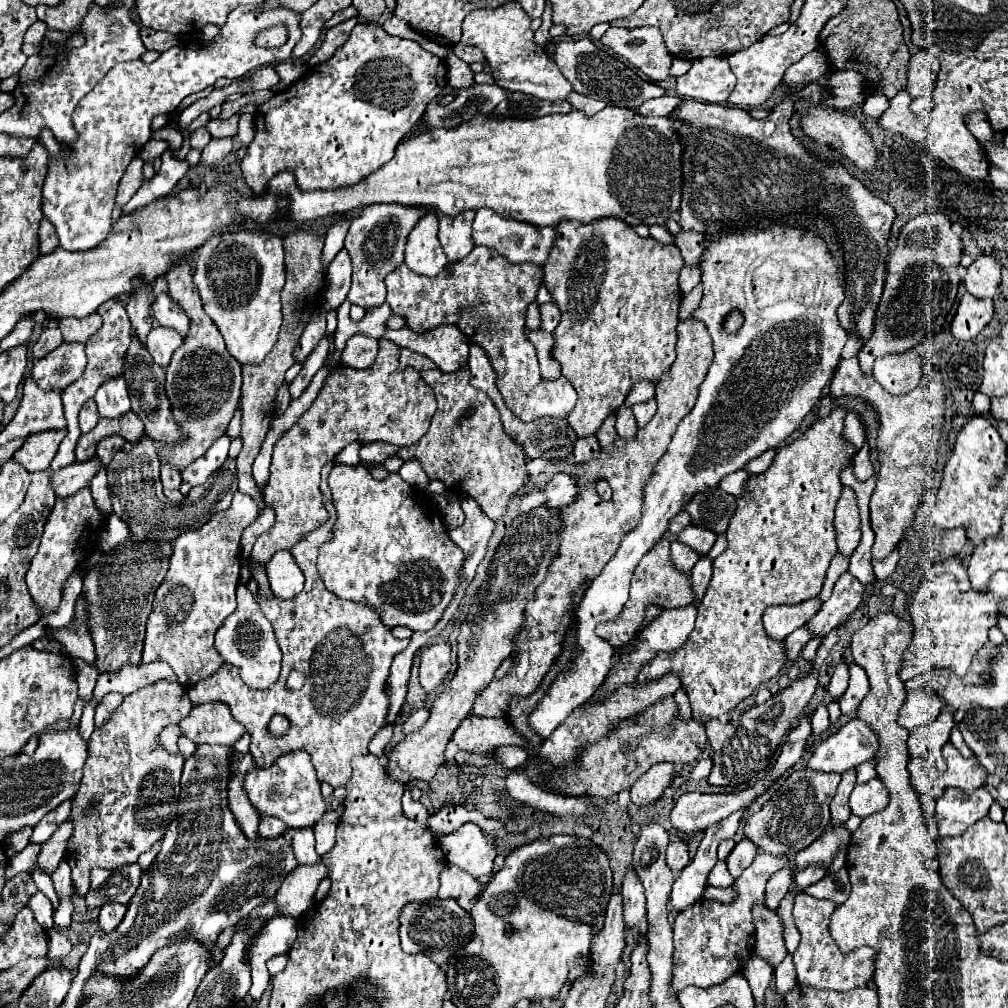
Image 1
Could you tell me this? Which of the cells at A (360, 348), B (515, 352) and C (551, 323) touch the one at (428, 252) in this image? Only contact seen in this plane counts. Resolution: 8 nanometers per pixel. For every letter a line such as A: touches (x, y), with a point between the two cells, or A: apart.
A: apart
B: touches (424, 274)
C: apart

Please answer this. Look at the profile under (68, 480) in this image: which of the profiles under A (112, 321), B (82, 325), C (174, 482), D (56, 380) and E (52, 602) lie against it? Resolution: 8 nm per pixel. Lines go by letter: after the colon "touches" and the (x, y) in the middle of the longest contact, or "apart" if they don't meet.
A: touches (63, 467)
B: apart
C: apart
D: apart
E: touches (73, 494)

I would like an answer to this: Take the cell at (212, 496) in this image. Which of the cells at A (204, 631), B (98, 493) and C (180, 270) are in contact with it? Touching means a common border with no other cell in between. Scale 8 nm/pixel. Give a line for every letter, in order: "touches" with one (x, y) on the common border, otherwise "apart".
A: touches (210, 518)
B: touches (109, 490)
C: touches (156, 451)

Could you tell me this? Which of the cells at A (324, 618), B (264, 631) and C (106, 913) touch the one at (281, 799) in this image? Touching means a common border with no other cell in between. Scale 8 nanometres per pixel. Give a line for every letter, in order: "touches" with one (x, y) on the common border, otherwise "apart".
A: touches (290, 752)
B: apart
C: apart

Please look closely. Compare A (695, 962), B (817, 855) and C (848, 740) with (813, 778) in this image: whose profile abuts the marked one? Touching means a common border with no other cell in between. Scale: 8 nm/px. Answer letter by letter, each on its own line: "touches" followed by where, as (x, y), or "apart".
A: touches (772, 854)
B: touches (812, 842)
C: touches (823, 771)

